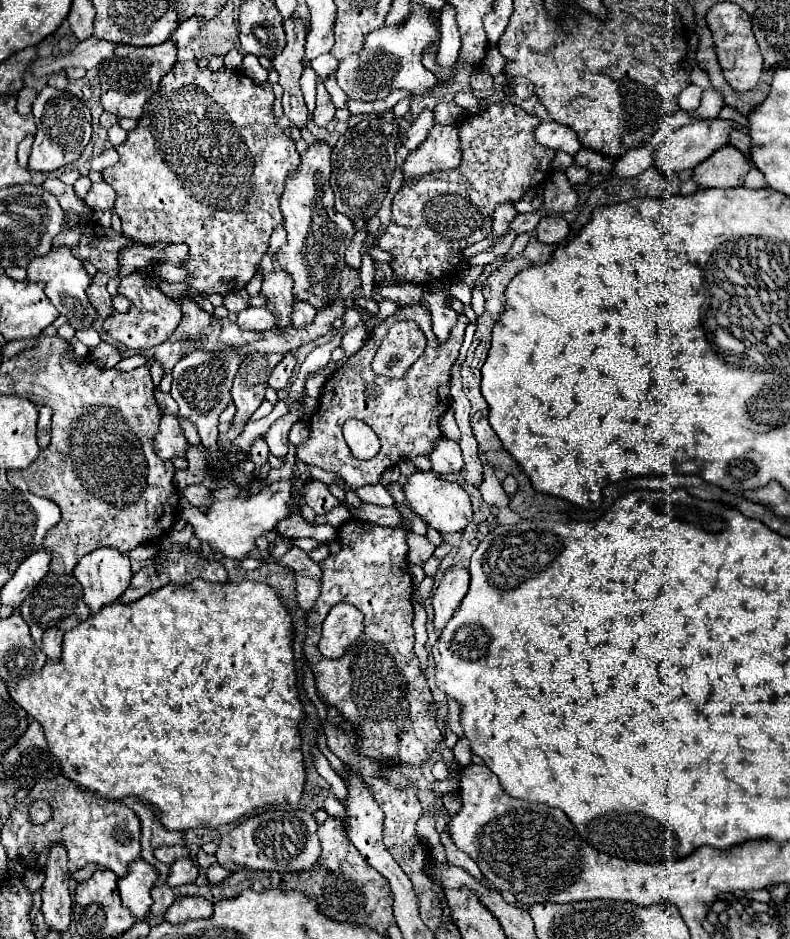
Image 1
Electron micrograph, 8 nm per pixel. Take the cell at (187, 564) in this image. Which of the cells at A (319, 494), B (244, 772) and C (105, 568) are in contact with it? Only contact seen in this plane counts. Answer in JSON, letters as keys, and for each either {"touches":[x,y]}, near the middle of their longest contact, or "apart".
{"A":"apart","B":{"touches":[172,583]},"C":{"touches":[126,588]}}

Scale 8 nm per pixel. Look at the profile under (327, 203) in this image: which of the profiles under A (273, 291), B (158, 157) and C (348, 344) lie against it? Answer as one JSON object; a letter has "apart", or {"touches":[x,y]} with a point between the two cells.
{"A":{"touches":[292,281]},"B":{"touches":[284,190]},"C":"apart"}

